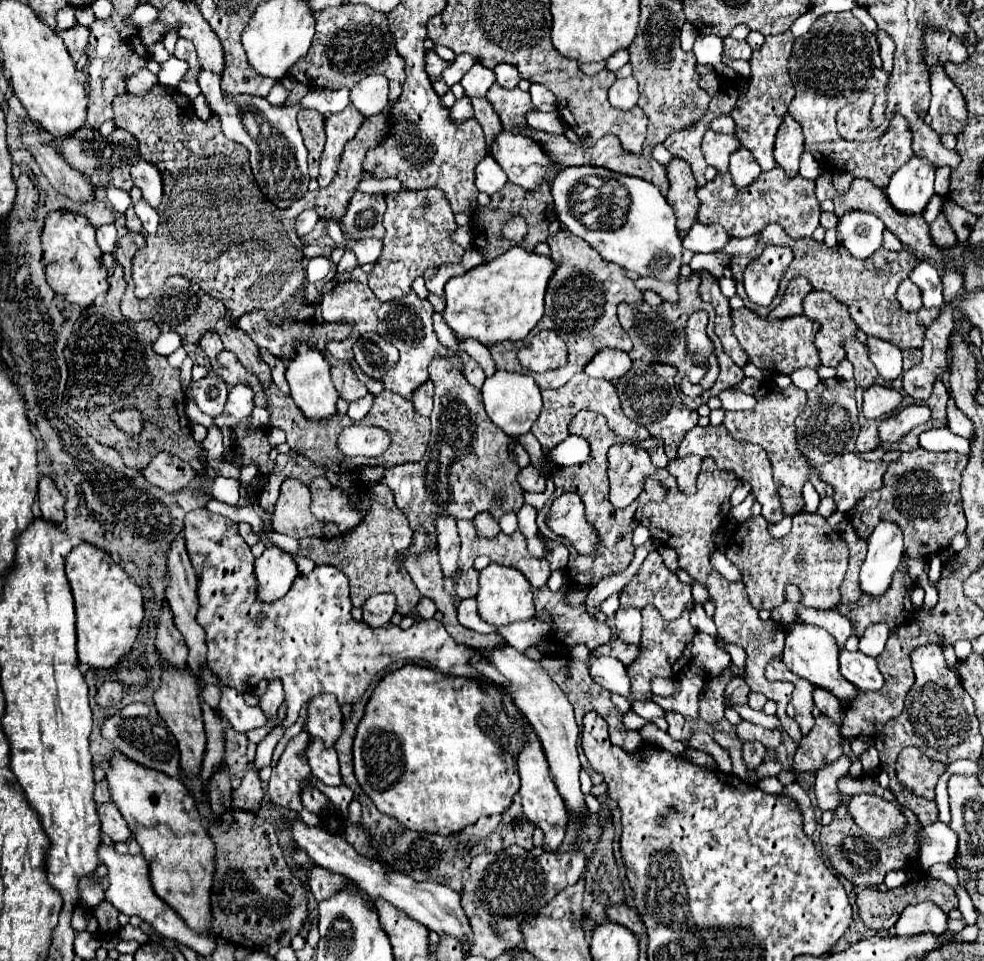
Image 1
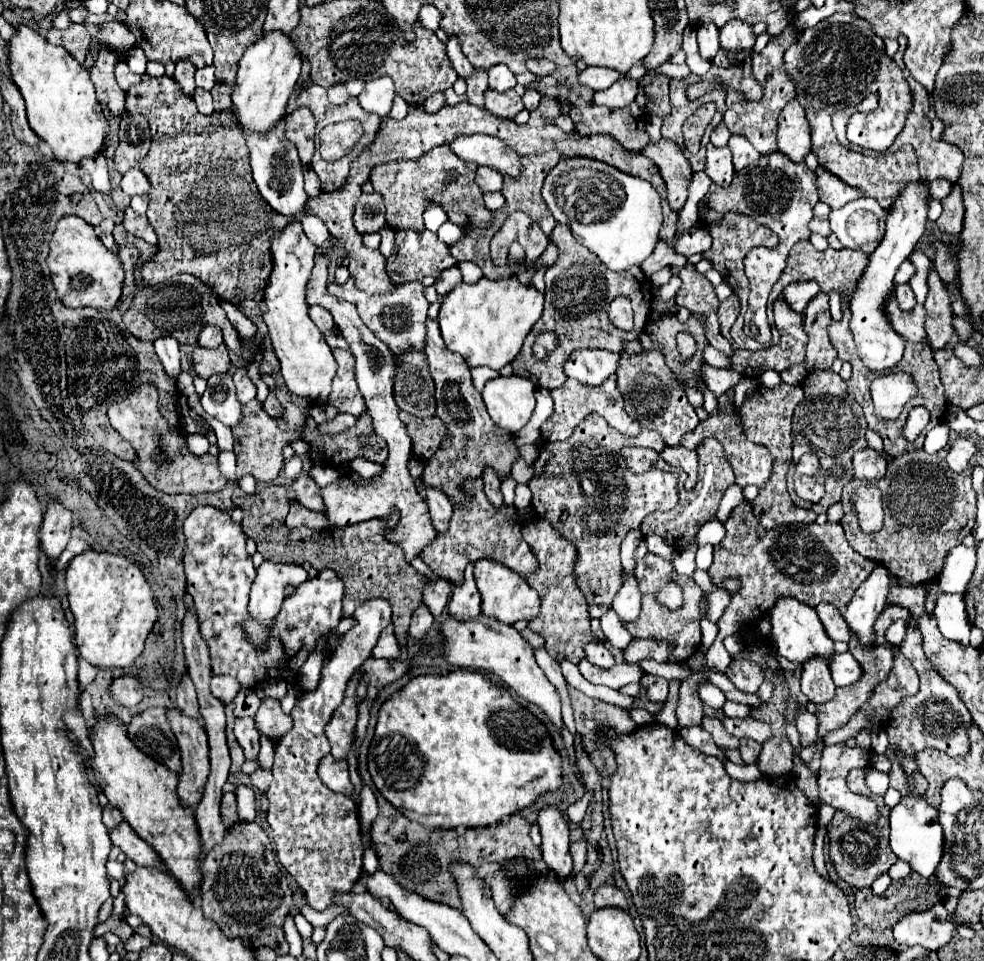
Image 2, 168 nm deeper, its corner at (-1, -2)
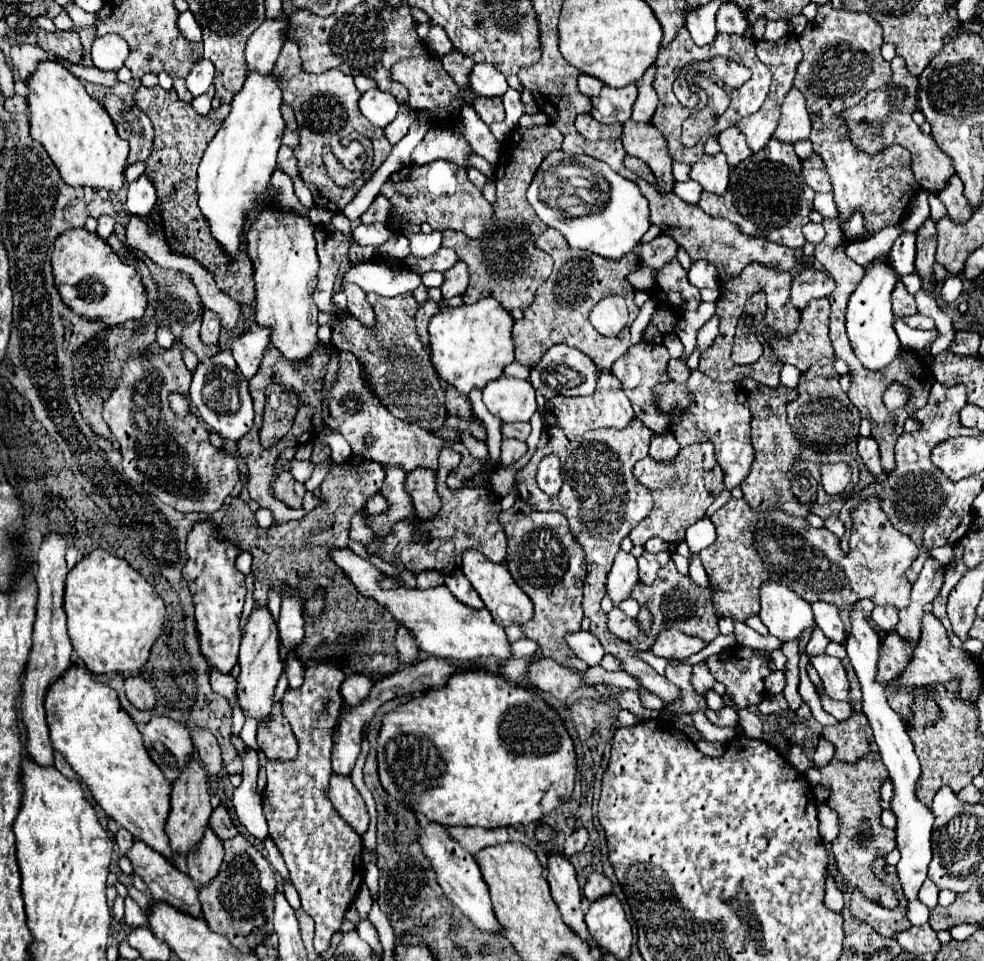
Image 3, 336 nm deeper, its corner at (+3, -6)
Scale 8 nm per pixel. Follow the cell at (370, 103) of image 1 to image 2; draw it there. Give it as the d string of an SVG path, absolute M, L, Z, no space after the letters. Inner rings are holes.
M380 77L366 83L364 91L358 95L358 101L364 111L386 117L394 101L394 81L390 77Z

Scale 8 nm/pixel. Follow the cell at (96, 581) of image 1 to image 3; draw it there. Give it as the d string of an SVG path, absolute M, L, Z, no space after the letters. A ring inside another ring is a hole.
M102 549L86 555L68 573L64 609L74 651L92 673L142 669L164 623L164 603L152 585L124 559Z

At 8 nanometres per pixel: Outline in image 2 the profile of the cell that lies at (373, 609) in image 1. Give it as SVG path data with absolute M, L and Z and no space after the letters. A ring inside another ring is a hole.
M386 599L364 601L354 611L356 625L338 637L338 645L322 667L318 687L300 695L290 713L294 727L276 745L272 767L274 779L266 791L270 801L266 821L270 825L270 837L280 865L296 879L300 887L304 887L306 901L316 911L332 907L332 897L338 895L338 891L350 891L352 885L362 877L364 853L358 807L348 801L346 795L330 791L316 773L320 759L330 753L324 727L330 723L332 713L342 703L348 679L354 675L358 665L370 657L380 633L390 625L390 613L392 609Z

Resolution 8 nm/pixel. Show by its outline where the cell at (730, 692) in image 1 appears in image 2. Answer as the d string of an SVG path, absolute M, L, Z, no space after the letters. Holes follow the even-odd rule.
M734 659L726 675L744 693L756 693L764 681L764 669L750 659Z

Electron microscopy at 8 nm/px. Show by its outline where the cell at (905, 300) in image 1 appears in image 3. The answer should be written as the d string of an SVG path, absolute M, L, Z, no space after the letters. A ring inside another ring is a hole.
M898 281L894 287L894 295L892 295L892 309L896 317L904 317L904 315L916 315L916 303L914 297L906 291L906 287Z

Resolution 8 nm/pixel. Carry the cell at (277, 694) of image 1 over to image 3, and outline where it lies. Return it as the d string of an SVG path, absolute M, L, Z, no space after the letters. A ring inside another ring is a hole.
M272 713L268 719L260 721L256 741L268 759L290 759L298 751L290 723L278 713Z

